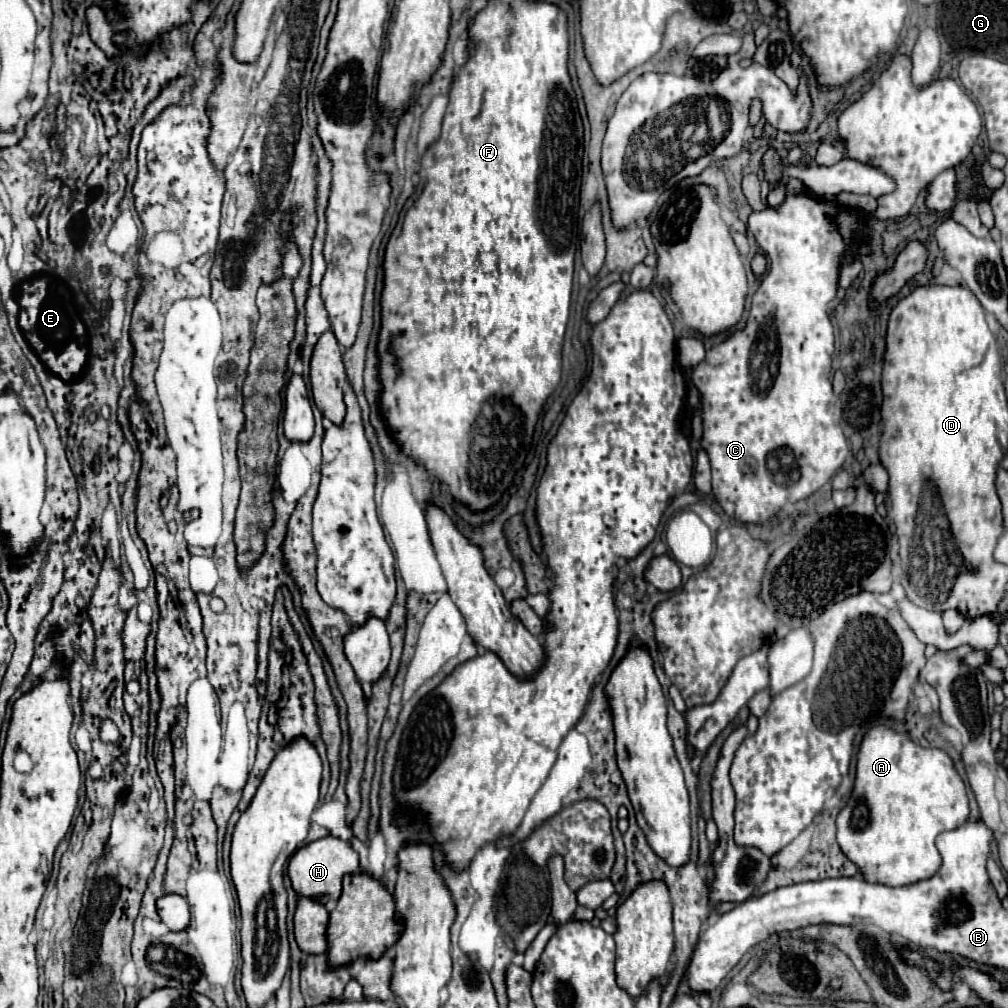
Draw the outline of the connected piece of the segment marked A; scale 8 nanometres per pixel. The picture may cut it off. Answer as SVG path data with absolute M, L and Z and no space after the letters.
M874 725L860 743L854 789L848 803L838 813L836 837L844 855L860 867L866 881L896 887L932 877L942 863L942 855L934 845L936 835L962 825L968 815L970 807L964 781L954 769L954 763L946 751L924 749L914 743L906 731Z

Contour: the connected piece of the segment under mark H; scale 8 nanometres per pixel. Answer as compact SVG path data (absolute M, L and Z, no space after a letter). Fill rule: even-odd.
M328 835L328 837L322 837L318 841L312 841L312 843L304 845L302 849L298 849L294 853L294 857L290 859L288 875L290 875L292 887L298 895L310 897L310 899L326 905L328 909L332 909L340 899L342 877L346 873L356 873L358 869L360 869L358 853L352 849L350 841L342 841L338 837Z

